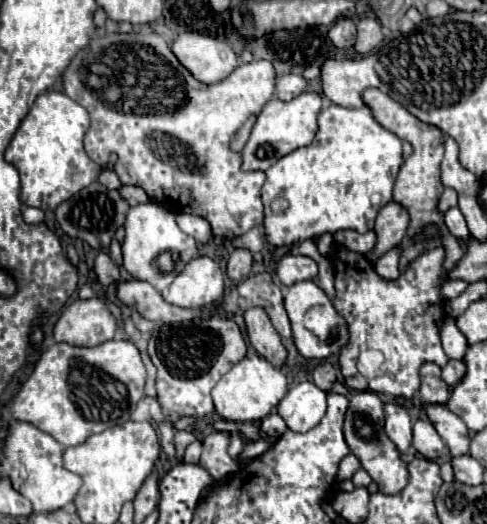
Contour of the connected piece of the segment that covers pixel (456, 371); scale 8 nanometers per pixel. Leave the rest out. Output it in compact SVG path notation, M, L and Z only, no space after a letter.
M449 360L447 366L443 368L443 380L449 384L449 386L455 386L465 374L465 364L461 360Z

